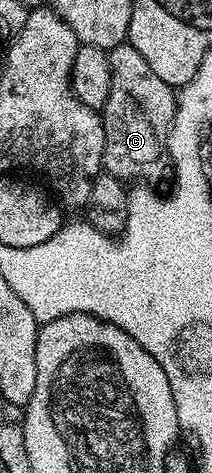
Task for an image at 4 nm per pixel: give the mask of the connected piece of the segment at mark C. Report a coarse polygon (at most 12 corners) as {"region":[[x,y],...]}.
{"region":[[130,43],[107,49],[103,171],[162,160],[173,85]]}

